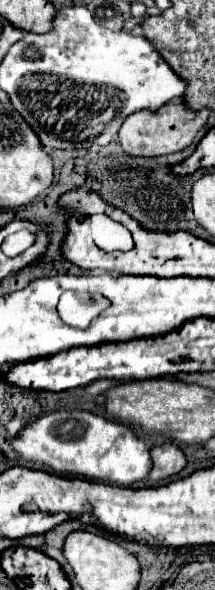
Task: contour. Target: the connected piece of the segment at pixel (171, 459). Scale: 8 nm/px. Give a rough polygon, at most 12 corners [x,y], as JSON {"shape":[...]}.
{"shape":[[175,443],[151,449],[149,481],[177,475],[187,457]]}

